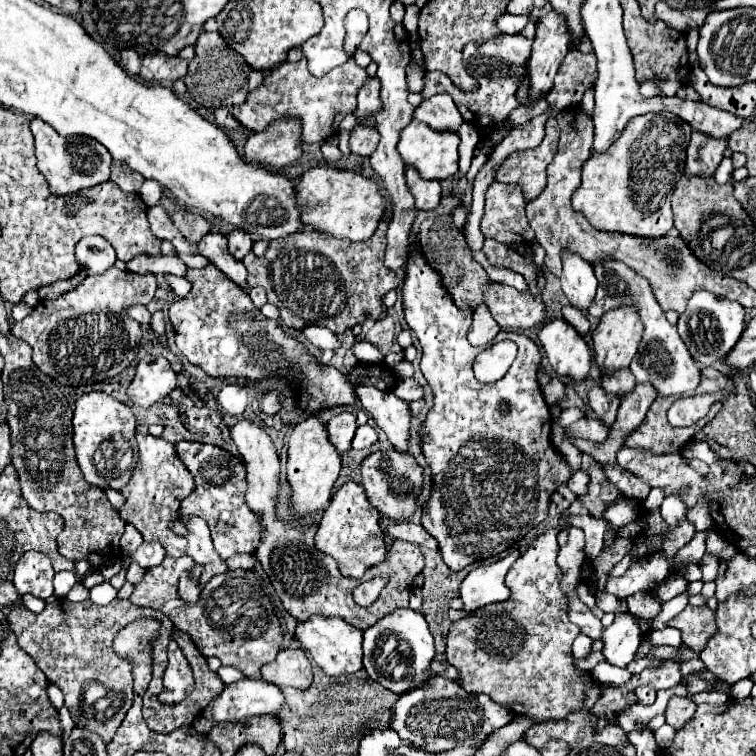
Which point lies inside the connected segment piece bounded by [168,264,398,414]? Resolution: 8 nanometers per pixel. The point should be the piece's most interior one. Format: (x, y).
(218, 328)

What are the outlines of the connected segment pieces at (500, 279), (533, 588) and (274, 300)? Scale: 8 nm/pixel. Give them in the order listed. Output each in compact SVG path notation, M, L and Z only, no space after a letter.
M476 252L474 258L476 258L478 264L484 266L490 282L508 284L508 286L512 286L512 288L516 288L516 290L520 290L520 292L526 292L526 290L528 290L528 282L524 280L524 276L520 276L520 274L516 274L516 272L512 272L512 270L502 270L502 268L490 266L490 264L486 262L486 256L484 256L482 252Z
M550 528L542 536L534 538L528 550L512 564L506 576L506 584L520 584L510 586L512 596L506 602L490 604L474 612L474 616L460 618L452 622L448 640L446 640L446 662L452 664L460 678L458 684L468 692L484 692L494 702L502 704L514 714L522 714L532 718L534 722L546 720L566 720L572 712L586 710L584 698L586 692L592 688L592 674L578 670L574 666L572 656L572 642L578 636L578 626L568 620L568 596L562 592L560 582L564 578L564 570L556 564L558 556L558 536L560 528Z
M382 218L374 236L366 242L328 238L328 234L310 228L272 240L262 258L250 252L242 260L250 272L248 282L266 290L268 302L278 306L280 320L288 328L302 330L314 324L344 334L366 318L380 320L386 316L382 296L400 284L396 272L384 266L386 226L388 222Z

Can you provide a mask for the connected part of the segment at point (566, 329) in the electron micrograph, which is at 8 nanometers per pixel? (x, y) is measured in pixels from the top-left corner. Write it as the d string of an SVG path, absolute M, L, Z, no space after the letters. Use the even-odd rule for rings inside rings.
M562 318L552 322L548 320L538 330L538 344L546 352L546 358L556 376L570 378L574 382L588 378L592 366L590 348L568 322Z

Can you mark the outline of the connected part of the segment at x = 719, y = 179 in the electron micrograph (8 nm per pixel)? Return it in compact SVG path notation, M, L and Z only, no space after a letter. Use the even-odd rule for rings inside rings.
M723 158L722 162L719 164L714 178L718 184L724 184L732 179L733 165L731 158Z

